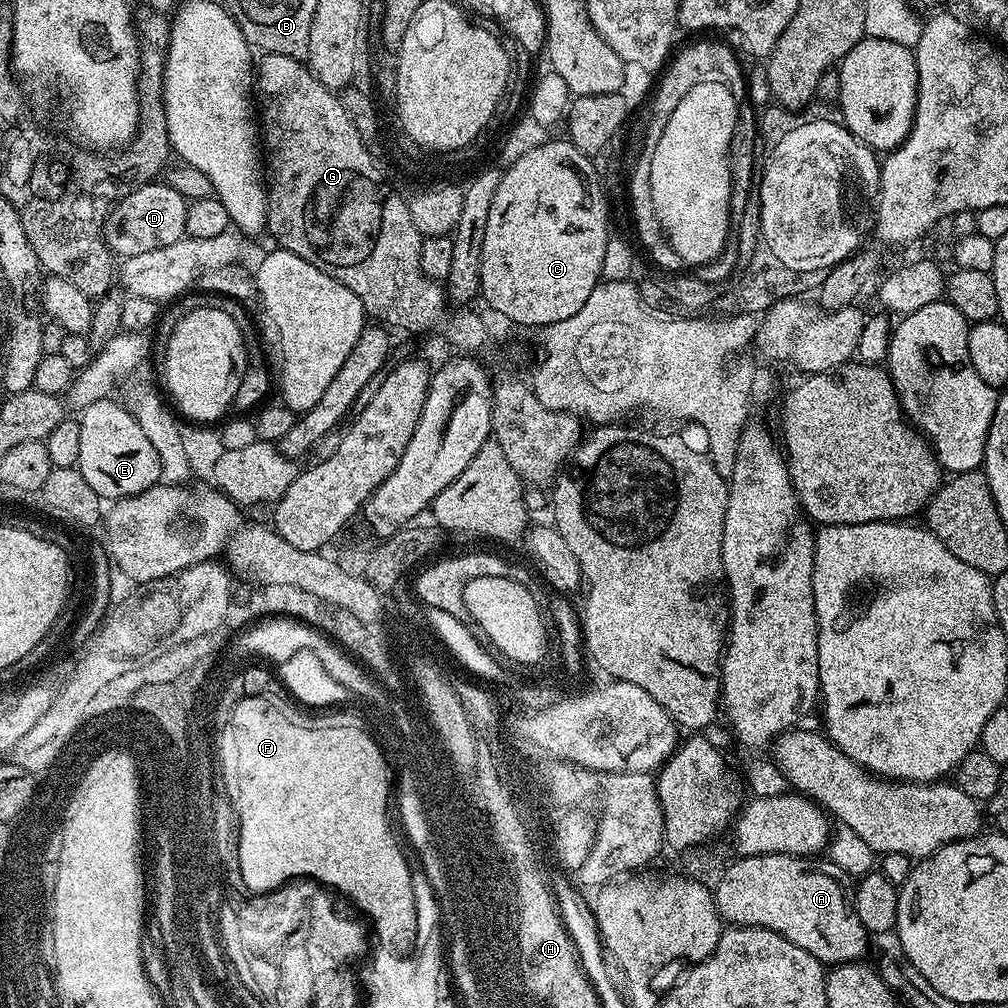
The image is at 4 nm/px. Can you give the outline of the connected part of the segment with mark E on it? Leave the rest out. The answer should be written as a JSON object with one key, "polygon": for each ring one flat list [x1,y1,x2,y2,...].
{"polygon":[[112,398,94,402,93,405,79,413,82,443,78,449,78,467,82,478,90,482,90,487,105,501,115,502,123,500,125,496,137,496,154,485,161,483,158,451,154,450,153,443,142,432,139,423,127,411,123,403,115,404]]}

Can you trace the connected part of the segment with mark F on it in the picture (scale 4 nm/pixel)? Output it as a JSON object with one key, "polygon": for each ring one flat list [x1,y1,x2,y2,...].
{"polygon":[[243,695,240,698,230,714,231,732,222,742,222,752,219,754,221,774,224,775,226,790,238,817,238,867,244,885,250,892,274,892,297,878,307,878,356,900,357,906,376,926,382,926,386,922,398,922,398,918,406,914,413,918,413,898,411,890,408,889,408,875,413,870,404,868,404,860,400,860,400,852,396,852,396,844,392,844,392,836,388,836,388,824,384,824,384,764,380,764,380,756,376,756,376,748,372,748,370,741,364,740,366,734,360,726,353,728,346,724,340,728,340,732,308,730,303,723,295,724,294,721,287,720,278,709,271,708,267,702,269,703,264,696]]}

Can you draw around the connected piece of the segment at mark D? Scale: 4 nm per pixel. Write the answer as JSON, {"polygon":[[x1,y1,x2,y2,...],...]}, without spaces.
{"polygon":[[149,182,133,187,124,195,119,197,118,203,111,209,104,226,108,247,117,257,146,254,146,250,174,246,174,242,185,239,189,201,178,194,178,190,166,182]]}

